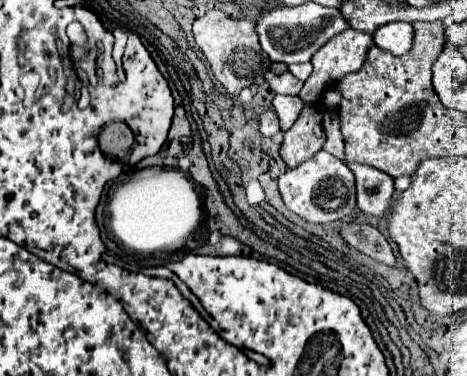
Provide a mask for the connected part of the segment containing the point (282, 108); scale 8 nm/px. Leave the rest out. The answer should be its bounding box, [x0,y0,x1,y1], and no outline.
[273,95,303,131]

